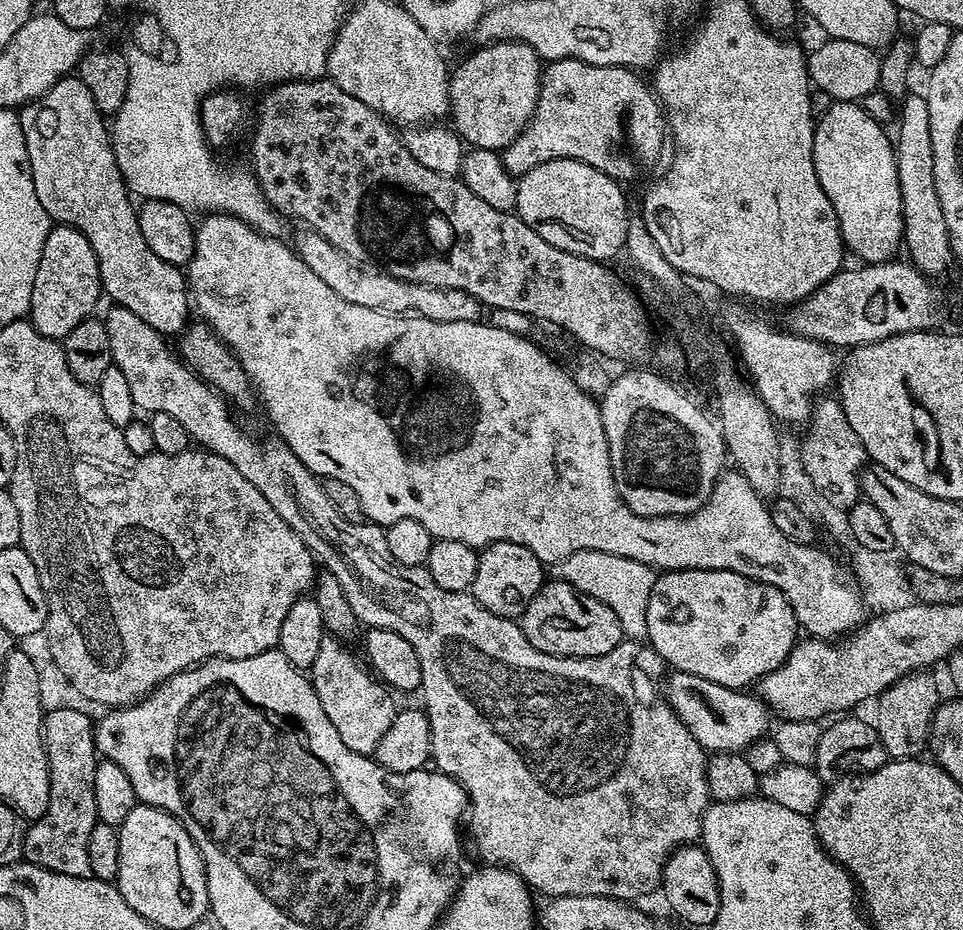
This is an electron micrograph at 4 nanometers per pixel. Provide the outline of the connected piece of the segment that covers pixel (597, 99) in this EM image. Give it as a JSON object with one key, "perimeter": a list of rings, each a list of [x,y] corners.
{"perimeter":[[[554,60],[543,69],[540,77],[540,97],[538,106],[530,118],[530,122],[510,142],[508,148],[503,149],[504,165],[511,176],[517,178],[526,175],[534,166],[542,166],[542,162],[555,160],[581,160],[594,170],[602,170],[610,179],[625,182],[632,176],[631,159],[616,160],[616,143],[623,141],[626,136],[626,125],[623,121],[626,110],[628,92],[641,88],[645,81],[631,68],[615,68],[614,66],[598,66],[587,64],[581,60]]]}

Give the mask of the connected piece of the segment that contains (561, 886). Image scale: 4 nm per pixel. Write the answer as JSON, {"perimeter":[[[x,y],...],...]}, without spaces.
{"perimeter":[[[109,307],[109,312],[102,316],[106,326],[106,334],[110,334],[110,354],[114,367],[122,370],[127,384],[130,385],[130,394],[134,397],[137,409],[141,413],[151,414],[161,412],[171,414],[173,418],[178,418],[182,426],[186,426],[189,437],[196,440],[201,449],[218,454],[226,458],[246,478],[246,482],[254,482],[258,490],[282,514],[282,518],[290,525],[299,536],[308,539],[308,549],[312,555],[327,571],[338,578],[342,590],[346,590],[346,602],[354,610],[357,621],[368,628],[381,628],[382,630],[394,630],[394,634],[402,634],[410,646],[414,646],[414,654],[418,654],[418,662],[422,666],[422,682],[419,691],[424,692],[423,707],[428,713],[430,722],[430,734],[432,735],[432,755],[431,763],[435,771],[446,774],[454,778],[464,787],[464,792],[468,795],[470,805],[470,816],[472,812],[472,824],[476,827],[476,844],[484,851],[484,856],[491,865],[501,868],[508,868],[514,874],[522,877],[525,884],[533,893],[541,892],[544,898],[554,896],[605,896],[615,900],[626,900],[629,902],[640,902],[643,896],[648,896],[652,891],[661,887],[664,878],[664,867],[670,858],[670,854],[677,848],[685,844],[696,844],[700,840],[702,830],[702,818],[707,810],[710,797],[708,795],[708,779],[706,770],[708,769],[708,756],[702,745],[686,730],[684,723],[676,717],[672,707],[668,705],[667,699],[662,695],[662,688],[656,683],[661,680],[666,672],[666,665],[660,656],[647,642],[641,642],[636,638],[625,638],[620,641],[610,654],[601,656],[555,656],[546,654],[534,646],[526,638],[526,634],[520,628],[516,620],[507,620],[505,616],[495,616],[486,610],[468,592],[451,592],[442,590],[430,578],[427,567],[403,569],[399,564],[390,558],[390,550],[386,547],[384,528],[379,524],[365,522],[349,522],[347,518],[342,518],[338,514],[338,509],[334,507],[334,502],[326,498],[321,477],[315,476],[311,470],[301,460],[296,457],[294,450],[290,450],[287,444],[275,442],[276,444],[259,444],[252,436],[247,436],[242,429],[236,425],[236,420],[232,417],[233,409],[229,401],[221,396],[212,385],[200,379],[175,351],[168,349],[169,341],[165,339],[161,332],[154,330],[138,314],[130,314],[130,310],[125,308]]]}

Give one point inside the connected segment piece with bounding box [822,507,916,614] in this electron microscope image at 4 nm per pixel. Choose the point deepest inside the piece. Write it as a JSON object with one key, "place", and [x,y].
{"place":[880,574]}

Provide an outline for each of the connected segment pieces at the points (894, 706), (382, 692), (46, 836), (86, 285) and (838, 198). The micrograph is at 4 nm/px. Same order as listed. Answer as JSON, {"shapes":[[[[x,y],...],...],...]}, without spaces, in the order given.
{"shapes":[[[[928,670],[907,672],[901,680],[895,680],[885,692],[881,692],[875,701],[874,727],[889,757],[910,760],[919,757],[923,753],[920,751],[929,747],[932,719],[942,703],[940,688],[932,674]]],[[[326,638],[322,646],[318,646],[318,658],[314,658],[310,669],[312,689],[318,694],[318,702],[322,702],[322,710],[326,710],[326,718],[330,718],[334,730],[338,730],[338,738],[342,738],[350,750],[372,756],[378,742],[382,742],[382,734],[390,730],[398,704],[392,701],[393,693],[365,667],[361,657],[356,657],[348,648],[351,647],[347,643],[335,638]]],[[[52,708],[44,713],[44,749],[48,755],[50,802],[24,834],[24,860],[58,874],[89,878],[90,857],[86,846],[90,830],[98,823],[94,806],[94,770],[98,763],[94,720],[80,708]]],[[[56,224],[46,238],[46,246],[42,246],[42,262],[38,262],[38,274],[34,274],[32,311],[30,313],[32,324],[43,336],[63,341],[64,337],[70,334],[70,330],[74,330],[74,326],[78,326],[78,322],[89,319],[95,313],[92,311],[95,310],[99,300],[102,300],[102,289],[98,258],[90,246],[90,242],[86,242],[84,235],[72,225]]],[[[833,102],[815,121],[814,170],[826,198],[834,206],[834,214],[840,223],[840,233],[845,249],[864,264],[884,264],[893,259],[902,248],[904,219],[902,218],[902,194],[898,190],[898,166],[893,141],[886,133],[885,125],[874,122],[863,106],[856,102]]]]}

